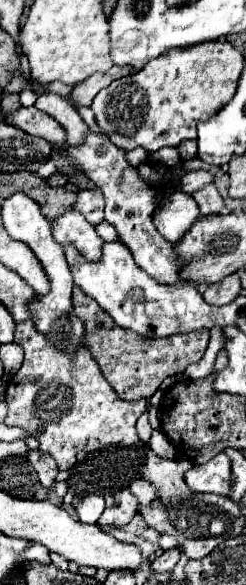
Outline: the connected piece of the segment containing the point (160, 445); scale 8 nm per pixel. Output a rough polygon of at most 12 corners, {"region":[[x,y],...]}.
{"region":[[160,429],[150,447],[158,457],[176,459],[176,449]]}

